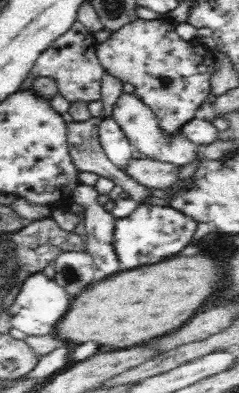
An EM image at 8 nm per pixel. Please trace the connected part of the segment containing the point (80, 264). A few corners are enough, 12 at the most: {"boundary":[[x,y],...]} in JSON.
{"boundary":[[69,250],[54,259],[53,281],[72,297],[104,277],[93,257]]}

